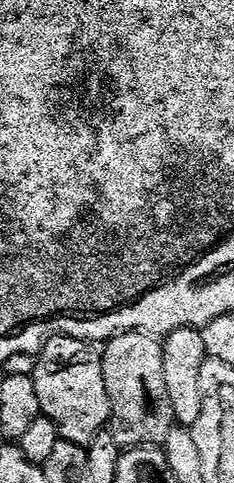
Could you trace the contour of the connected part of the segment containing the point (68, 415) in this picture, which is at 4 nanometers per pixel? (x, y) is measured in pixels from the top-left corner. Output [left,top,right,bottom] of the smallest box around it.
[30,337,112,447]

